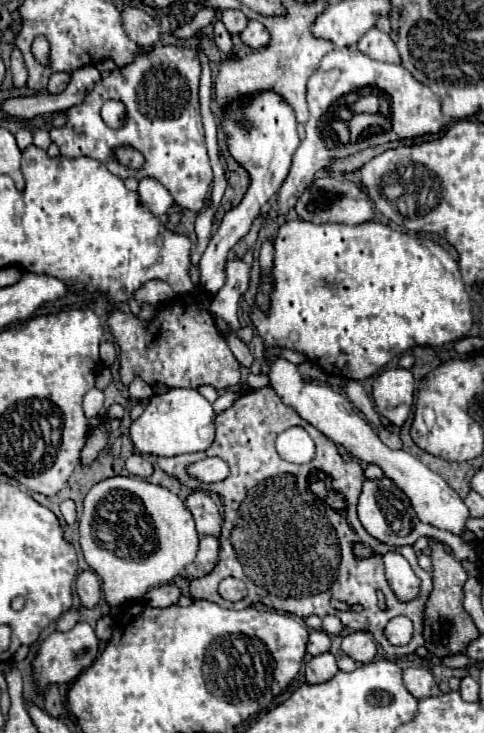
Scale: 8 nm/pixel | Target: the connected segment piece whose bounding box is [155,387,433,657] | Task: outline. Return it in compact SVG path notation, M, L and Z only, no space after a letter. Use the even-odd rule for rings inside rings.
M263 387L263 389L255 389L255 391L247 391L247 393L243 393L243 395L241 395L241 397L239 397L239 399L237 399L237 401L235 401L235 403L233 403L233 407L229 407L229 409L227 409L227 411L223 411L223 413L219 413L219 415L217 415L217 419L215 419L215 423L217 423L217 437L215 437L215 441L213 441L213 445L211 445L211 447L209 447L209 449L207 449L207 451L203 451L203 453L189 453L189 455L179 455L179 457L157 457L157 459L155 459L155 463L157 463L157 465L159 465L159 467L161 467L161 469L163 469L163 471L165 471L165 473L167 473L167 475L171 475L171 477L175 477L175 479L177 479L177 481L179 481L179 483L181 483L181 485L185 485L185 487L189 487L189 489L193 489L193 491L215 491L215 493L217 493L217 495L219 495L219 497L221 497L221 499L223 499L223 507L225 507L225 523L223 523L223 533L221 533L221 537L219 537L219 543L221 543L221 549L219 549L219 563L217 563L217 567L215 567L215 569L213 569L213 571L211 571L211 573L209 573L209 575L207 575L207 577L203 577L203 579L193 579L193 581L191 581L191 587L189 587L189 589L191 589L191 595L193 595L193 597L195 597L195 599L207 599L207 601L213 601L213 603L217 603L217 605L223 605L223 607L225 607L225 609L245 609L245 607L249 607L249 605L253 605L253 603L263 603L263 605L267 605L267 607L271 607L271 609L277 609L277 611L287 611L287 613L291 613L291 615L295 615L295 617L301 617L301 619L305 619L305 617L309 617L309 615L319 615L319 617L325 617L325 615L335 615L335 609L333 609L333 607L331 607L331 605L329 605L329 601L331 601L331 599L341 599L341 601L349 601L349 603L359 603L359 605L363 605L363 609L375 609L375 607L377 607L377 595L375 595L375 591L377 591L377 589L379 589L379 591L383 591L383 595L385 595L385 601L387 601L387 609L385 609L385 611L381 611L381 613L379 613L379 615L351 615L351 617L339 617L339 619L341 619L341 621L343 621L343 625L345 625L345 627L351 627L351 629L357 629L357 631L361 631L361 629L367 629L367 631L369 631L369 633L371 633L371 635L373 635L373 637L375 637L375 641L377 641L377 643L379 643L379 645L381 645L381 647L383 647L383 649L385 649L385 653L389 653L389 655L397 655L397 657L403 657L403 655L409 655L409 653L413 653L413 651L415 651L415 649L417 649L417 647L419 647L419 645L423 645L423 643L425 643L425 639L423 639L423 611L425 611L425 603L427 603L427 597L429 597L429 593L431 593L431 587L433 587L433 585L431 585L431 573L427 573L427 571L423 571L423 569L421 569L421 567L419 567L419 565L417 565L417 553L415 553L415 551L413 551L413 547L411 547L411 545L407 545L407 547L387 547L387 545L383 545L383 543L381 543L381 541L377 541L377 539L375 539L375 537L371 537L371 535L369 535L369 533L367 533L367 531L365 531L365 529L363 529L363 525L361 525L361 521L359 521L359 519L357 519L357 499L359 499L359 495L361 495L361 485L363 485L363 481L365 481L365 475L363 475L363 469L361 469L361 465L359 465L359 461L355 461L355 459L353 459L353 461L343 461L343 459L341 459L341 455L339 455L339 451L337 451L337 445L335 445L335 443L333 443L333 441L331 441L331 439L327 439L327 437L325 437L325 435L323 435L323 433L319 433L319 431L317 431L317 429L315 429L315 427L313 427L313 425L311 425L311 423L307 423L307 421L305 421L305 419L301 419L301 417L299 417L299 415L297 415L297 411L295 411L295 409L293 409L293 407L289 407L289 405L285 405L285 403L283 403L283 401L281 401L281 397L279 397L279 395L277 395L277 393L275 393L275 391L273 391L273 389L271 389L271 387ZM291 425L299 425L299 427L303 427L303 429L305 429L305 431L307 431L307 433L309 433L309 435L311 435L311 439L313 439L313 441L315 441L315 445L317 445L317 453L315 453L315 459L313 459L313 461L311 461L311 463L307 463L307 465L295 465L295 463L287 463L287 461L283 461L283 459L281 459L281 457L279 457L279 455L277 455L277 451L275 451L275 437L277 437L277 435L279 435L279 433L281 433L281 431L285 431L285 429L287 429L287 427L291 427ZM205 457L221 457L221 459L223 459L223 461L225 461L225 463L227 463L227 465L229 465L229 469L231 469L231 475L229 475L229 477L227 477L227 479L225 479L225 481L219 481L219 483L201 483L201 481L197 481L197 479L191 479L191 477L189 477L189 475L187 475L187 471L185 471L185 467L187 467L187 465L189 465L189 463L195 463L195 461L199 461L199 459L205 459ZM315 471L323 471L323 473L325 473L325 475L329 475L329 477L331 477L331 481L333 481L333 489L335 489L335 491L339 491L339 493L341 493L341 495L343 495L343 497L345 497L345 501L347 501L347 507L345 507L345 515L341 515L341 513L339 513L339 511L335 511L335 509L331 509L331 507L329 507L329 505L327 505L327 503L325 503L325 511L323 511L323 509L319 509L319 505L317 505L317 503L315 503L315 501L319 501L319 499L315 499L315 497L313 497L313 495L311 495L311 491L309 491L309 477L311 477L311 475L313 475L313 473L315 473ZM267 483L271 483L271 485L273 485L273 487L271 487L271 489L269 489L269 487L267 487ZM281 495L283 495L283 497L285 497L285 499L287 499L287 503L289 503L289 509L281 509L281 507L285 507L285 505L283 505L283 503L277 503L277 497L281 497ZM299 509L301 509L301 511L305 511L305 509L307 509L307 515L305 515L305 517L303 517L303 519L307 519L307 517L309 517L309 519L307 519L307 523L297 523L297 521L295 521L295 519L287 519L287 521L285 521L285 523L281 523L281 521L283 521L283 519L285 519L285 517L289 517L289 515L293 515L293 517L295 517L295 515L299 515ZM355 541L363 541L363 543L367 543L367 545L369 545L369 547L371 547L371 549L373 549L373 551L375 551L375 555L373 555L373 557L369 557L369 559L357 559L357 557L355 557L355 555L353 555L353 549L351 549L351 543L355 543ZM387 551L395 551L395 553L401 553L401 555L403 555L403 557L405 557L405 559L407 559L407 561L409 561L409 565L411 565L411 567L413 567L413 571L415 571L415 573L417 573L417 577L419 577L419 579L421 579L421 595L419 595L419 597L417 597L417 599L415 599L415 601L409 601L409 603L401 603L401 601L397 601L397 597L395 597L395 593L393 593L393 591L391 591L391 589L389 589L389 585L387 585L387 579L385 579L385 571L383 571L383 555L385 555L385 553L387 553ZM225 577L237 577L237 579L241 579L241 581L243 581L243 583L245 583L245 585L247 585L247 597L245 597L245 599L241 599L241 601L237 601L237 603L231 603L231 601L225 601L225 599L223 599L223 597L221 597L221 595L219 595L219 591L217 591L217 587L219 587L219 581L223 581L223 579L225 579ZM397 615L407 615L407 617L409 617L409 619L411 619L411 621L413 621L413 625L415 625L415 633L413 633L413 639L411 639L411 641L409 641L409 643L407 643L407 645L401 645L401 647L395 647L395 645L391 645L391 643L389 643L389 641L387 641L387 637L385 637L385 633L383 633L383 631L385 631L385 625L387 625L387 621L389 621L389 619L393 619L393 617L397 617Z

